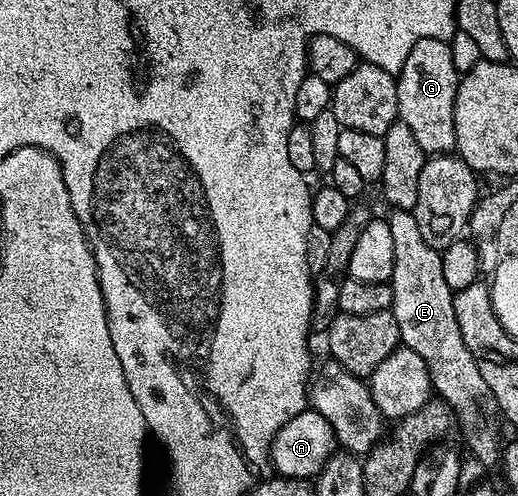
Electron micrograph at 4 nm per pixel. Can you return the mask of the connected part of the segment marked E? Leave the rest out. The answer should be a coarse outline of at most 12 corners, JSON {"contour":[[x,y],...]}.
{"contour":[[391,211],[400,341],[484,466],[501,461],[497,413],[462,340],[441,251]]}

